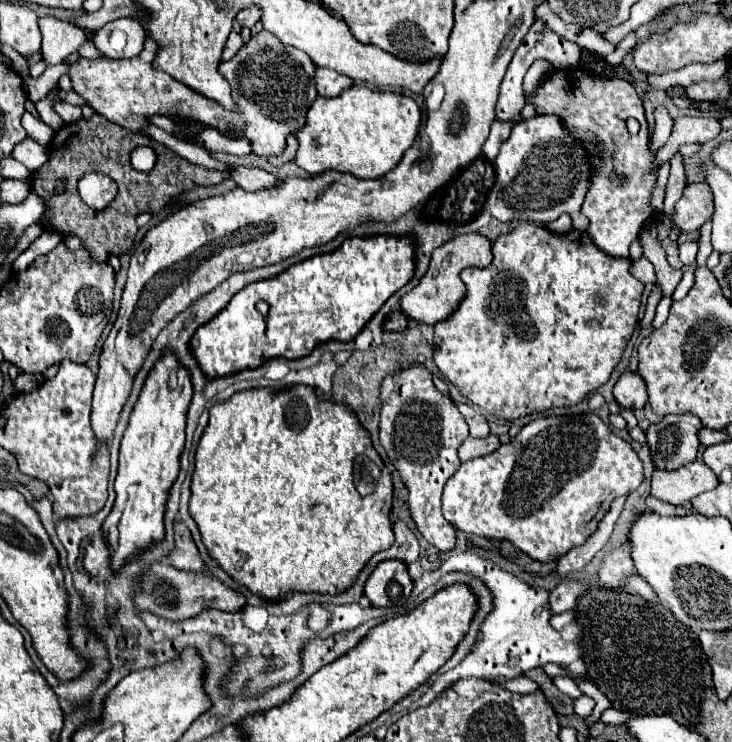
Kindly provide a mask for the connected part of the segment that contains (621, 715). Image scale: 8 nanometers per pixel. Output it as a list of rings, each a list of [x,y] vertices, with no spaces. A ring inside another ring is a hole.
[[[611,707],[603,712],[600,720],[606,725],[621,725],[629,717],[630,714],[626,714],[626,712],[620,712],[620,710],[616,710],[615,708]]]

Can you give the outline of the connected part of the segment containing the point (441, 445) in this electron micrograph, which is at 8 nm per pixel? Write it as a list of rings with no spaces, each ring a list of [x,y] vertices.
[[[424,366],[386,376],[380,398],[380,442],[410,492],[408,506],[412,518],[430,544],[448,552],[456,544],[456,534],[454,526],[440,512],[440,496],[448,478],[460,468],[456,450],[468,438],[468,424],[452,396],[436,390],[432,374]]]

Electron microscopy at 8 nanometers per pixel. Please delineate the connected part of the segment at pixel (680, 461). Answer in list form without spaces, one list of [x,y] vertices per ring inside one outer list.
[[[670,414],[670,416],[664,416],[662,422],[652,424],[646,430],[646,438],[648,438],[650,450],[652,450],[654,466],[658,470],[678,470],[686,462],[694,462],[696,454],[698,454],[698,446],[700,446],[696,432],[700,428],[702,428],[702,422],[692,414]]]

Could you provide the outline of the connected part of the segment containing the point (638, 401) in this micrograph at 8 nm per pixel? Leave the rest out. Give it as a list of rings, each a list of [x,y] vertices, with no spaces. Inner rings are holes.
[[[626,370],[620,374],[614,386],[614,398],[622,408],[630,408],[630,410],[644,408],[644,404],[648,402],[646,382],[642,382],[642,376],[638,376],[638,372]]]

